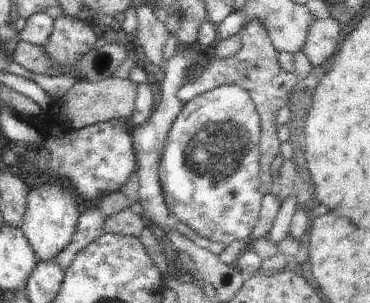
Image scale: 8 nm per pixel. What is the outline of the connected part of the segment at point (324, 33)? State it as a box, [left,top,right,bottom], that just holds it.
[303,16,342,68]

